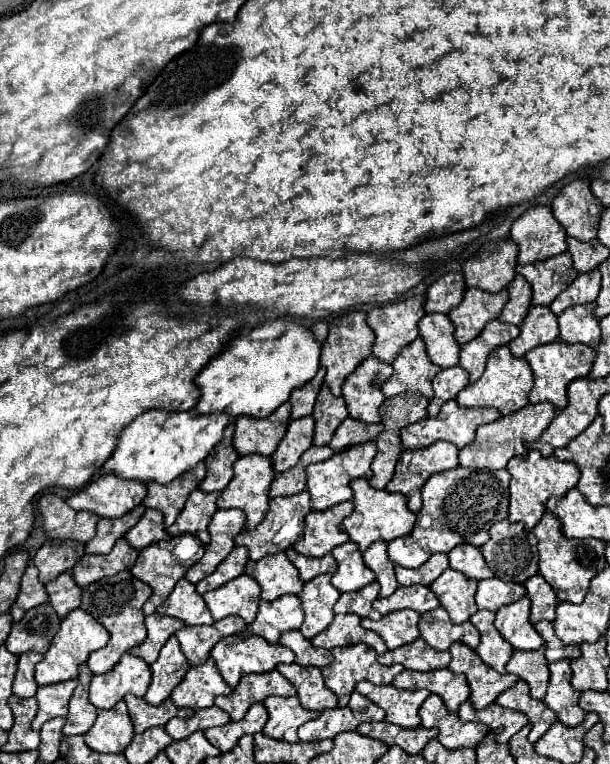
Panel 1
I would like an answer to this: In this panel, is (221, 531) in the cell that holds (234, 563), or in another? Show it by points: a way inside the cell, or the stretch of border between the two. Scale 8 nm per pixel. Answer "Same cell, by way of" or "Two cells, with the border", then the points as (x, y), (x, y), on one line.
Two cells, with the border (195, 584), (198, 584), (202, 579), (208, 578), (208, 575), (214, 573), (216, 567), (219, 567), (219, 564), (226, 559), (235, 546)

